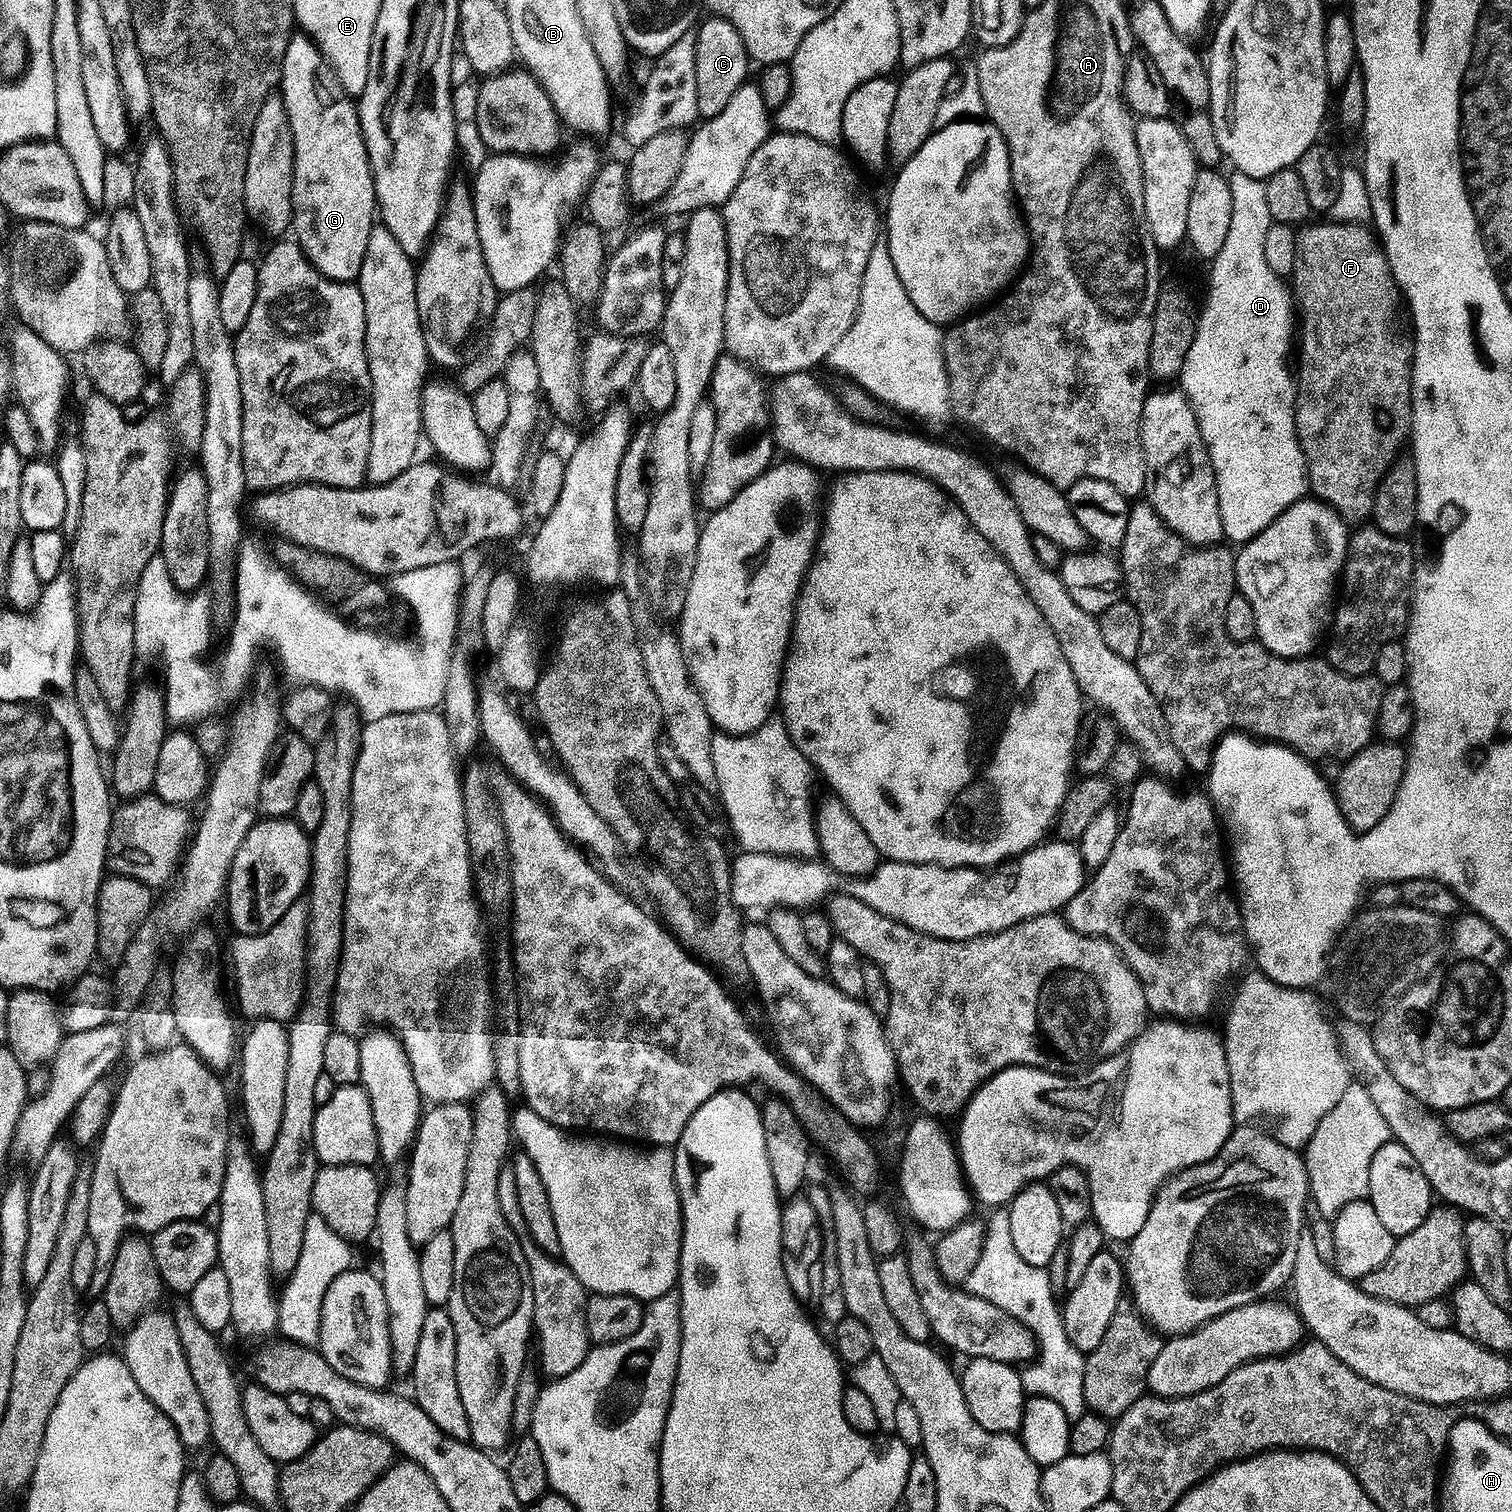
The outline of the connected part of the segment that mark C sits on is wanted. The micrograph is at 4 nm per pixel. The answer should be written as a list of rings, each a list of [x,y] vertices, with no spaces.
[[[708,18],[699,25],[698,35],[696,38],[696,65],[698,66],[698,110],[701,117],[705,121],[712,120],[718,114],[722,114],[722,110],[726,110],[726,106],[730,106],[730,102],[734,98],[734,94],[738,94],[738,90],[749,83],[748,64],[750,65],[750,57],[748,48],[744,44],[742,34],[738,34],[738,30],[728,20],[719,18]]]

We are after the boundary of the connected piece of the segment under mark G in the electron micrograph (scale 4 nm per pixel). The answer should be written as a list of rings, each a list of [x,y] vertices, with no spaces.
[[[307,34],[293,35],[290,46],[286,50],[286,62],[282,70],[279,91],[284,97],[286,114],[290,122],[292,137],[296,143],[296,177],[294,178],[294,194],[292,195],[292,228],[296,232],[295,239],[298,241],[300,249],[308,257],[309,262],[327,278],[334,280],[337,284],[351,284],[359,281],[362,262],[366,258],[366,250],[370,246],[370,234],[378,220],[378,205],[376,203],[376,179],[372,176],[372,164],[368,160],[368,141],[364,138],[364,128],[360,124],[360,114],[353,97],[349,96],[340,86],[336,79],[335,72],[332,71],[324,55],[320,53],[320,48],[315,40]]]

